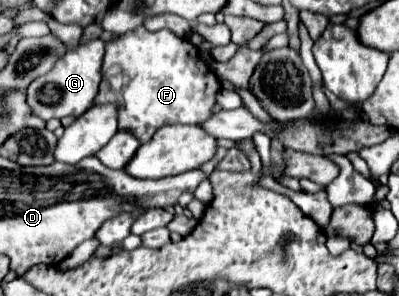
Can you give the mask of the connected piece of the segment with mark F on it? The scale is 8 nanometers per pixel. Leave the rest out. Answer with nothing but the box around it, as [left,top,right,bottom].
[94,26,220,142]

